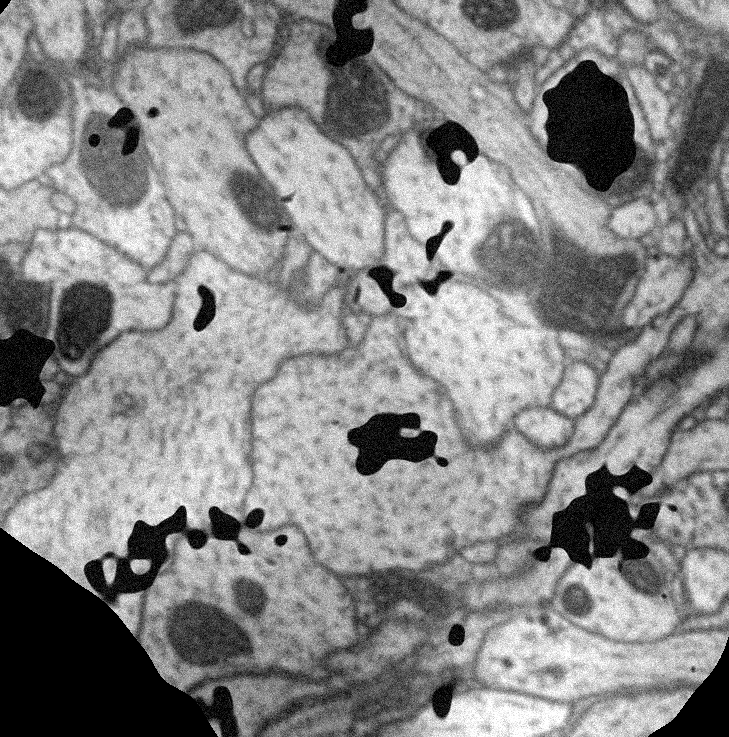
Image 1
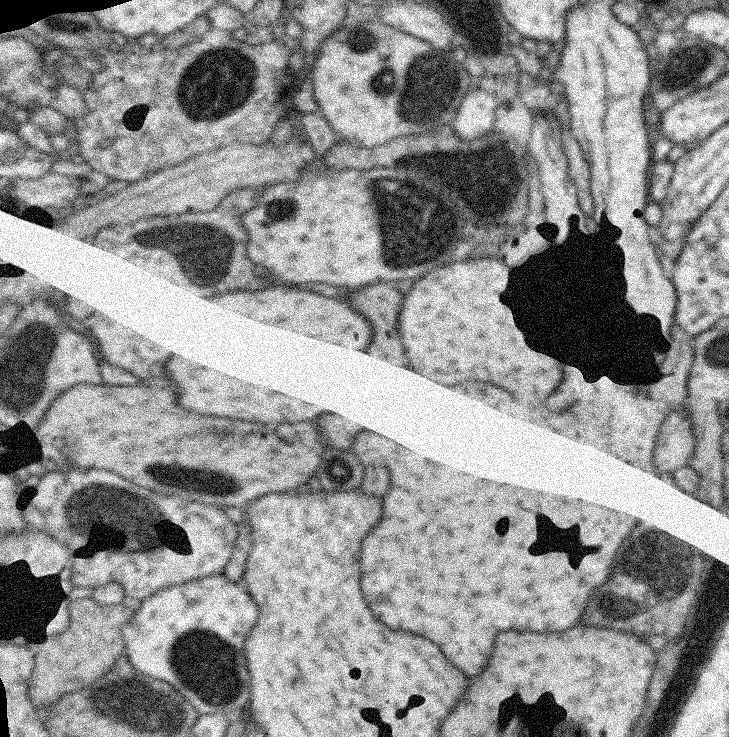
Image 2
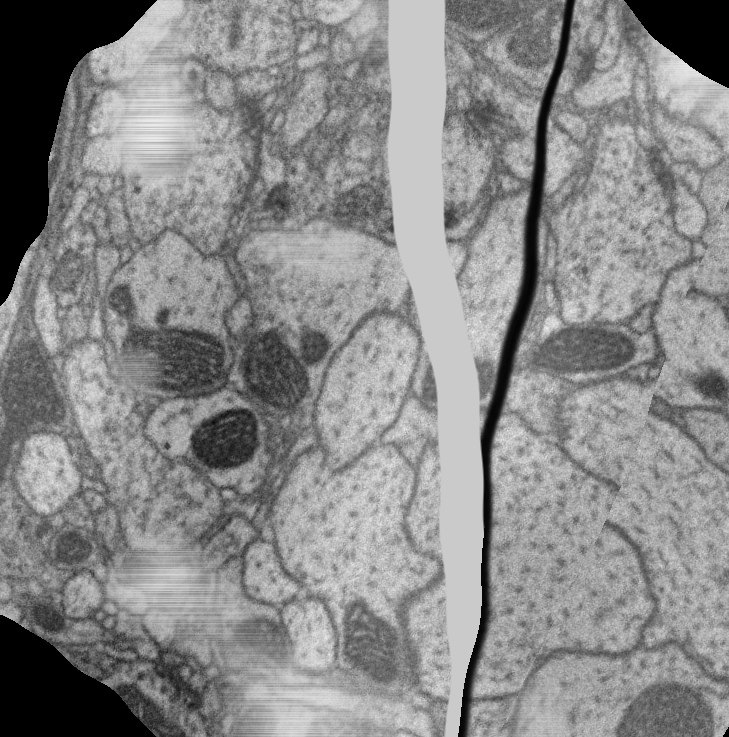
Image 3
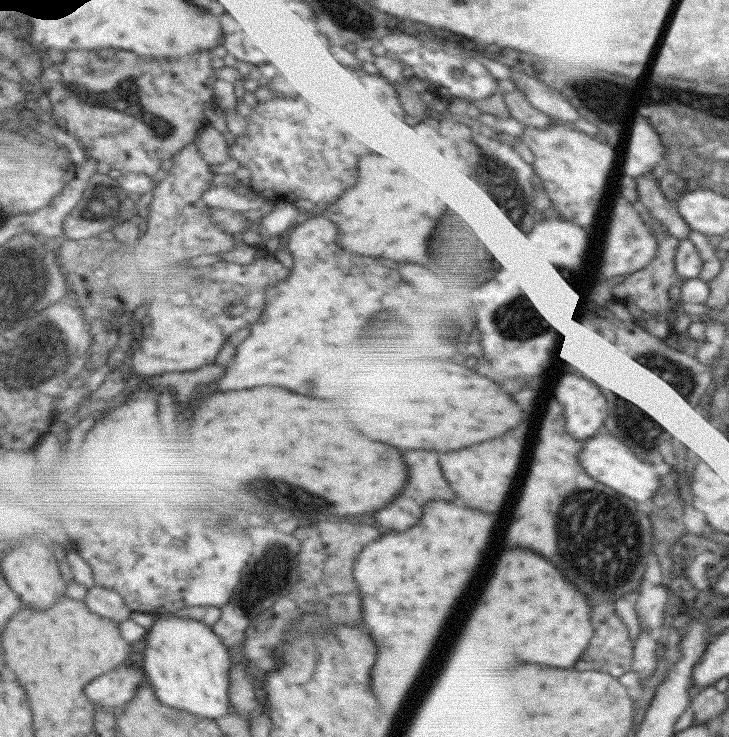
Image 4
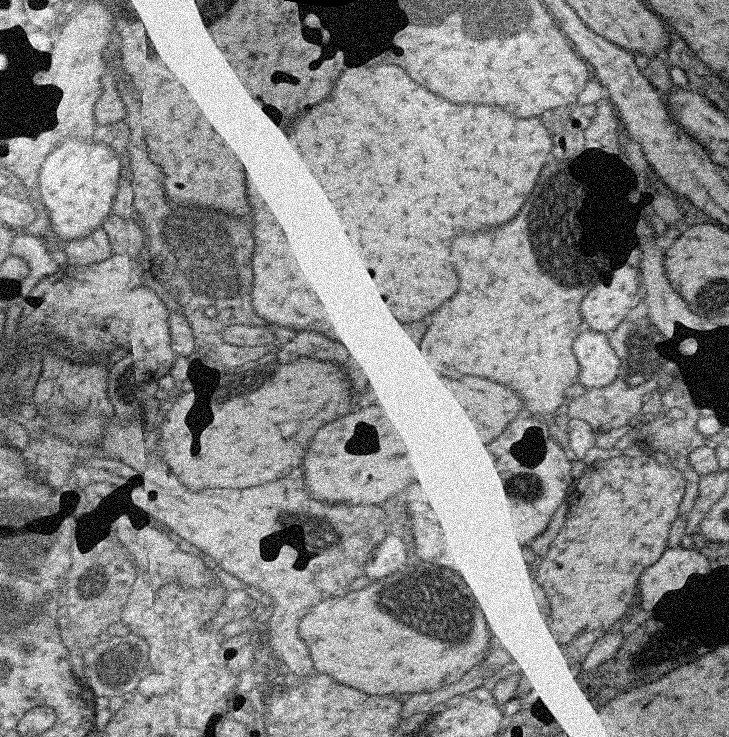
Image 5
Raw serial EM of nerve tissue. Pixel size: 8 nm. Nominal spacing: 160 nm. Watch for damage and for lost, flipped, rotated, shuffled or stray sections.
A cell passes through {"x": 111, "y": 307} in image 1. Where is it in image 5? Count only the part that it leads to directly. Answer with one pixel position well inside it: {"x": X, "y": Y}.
{"x": 79, "y": 182}

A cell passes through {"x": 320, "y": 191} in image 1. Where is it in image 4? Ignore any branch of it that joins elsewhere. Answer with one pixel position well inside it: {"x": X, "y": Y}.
{"x": 422, "y": 405}

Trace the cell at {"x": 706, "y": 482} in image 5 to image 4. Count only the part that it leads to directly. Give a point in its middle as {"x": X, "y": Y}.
{"x": 652, "y": 196}

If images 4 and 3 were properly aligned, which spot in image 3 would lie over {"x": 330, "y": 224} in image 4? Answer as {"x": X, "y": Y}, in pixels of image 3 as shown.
{"x": 240, "y": 244}

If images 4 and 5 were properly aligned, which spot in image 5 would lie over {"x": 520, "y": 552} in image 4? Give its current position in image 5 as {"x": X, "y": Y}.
{"x": 502, "y": 244}

